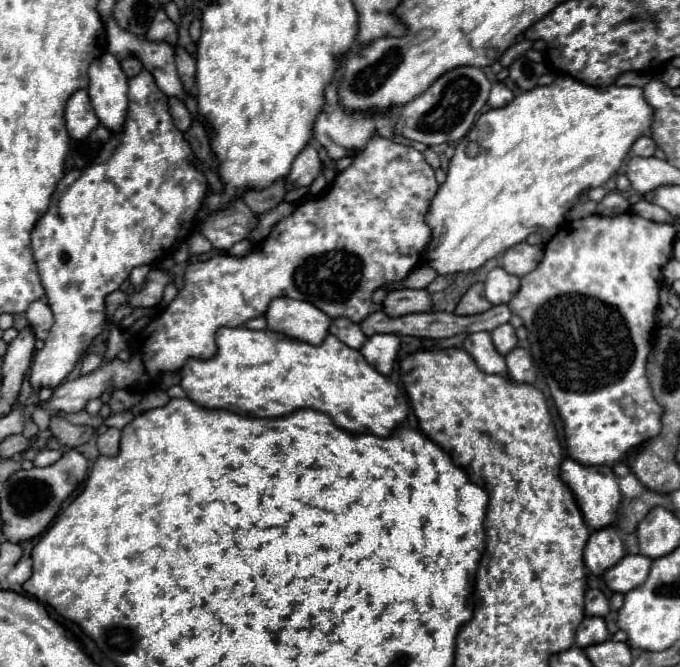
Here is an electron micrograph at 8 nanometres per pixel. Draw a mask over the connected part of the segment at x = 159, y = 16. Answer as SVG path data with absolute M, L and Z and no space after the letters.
M157 10L155 20L147 32L147 38L153 42L167 42L167 44L177 44L177 26L169 20L165 10Z

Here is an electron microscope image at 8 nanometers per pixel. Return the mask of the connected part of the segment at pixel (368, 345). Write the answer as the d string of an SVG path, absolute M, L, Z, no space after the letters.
M375 334L367 338L367 342L361 348L361 354L365 360L383 376L391 374L393 362L397 358L401 346L401 338L395 334Z

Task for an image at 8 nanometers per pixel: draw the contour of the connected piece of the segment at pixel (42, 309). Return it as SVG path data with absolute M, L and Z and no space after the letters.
M35 300L35 302L29 306L29 310L27 310L25 314L27 314L29 326L33 328L35 336L37 336L39 340L45 340L49 328L53 326L53 314L51 314L51 308L49 308L47 304L43 304L41 300Z

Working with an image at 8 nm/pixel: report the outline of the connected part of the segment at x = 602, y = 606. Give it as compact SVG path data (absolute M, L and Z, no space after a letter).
M601 590L585 592L585 616L607 616L609 600Z

